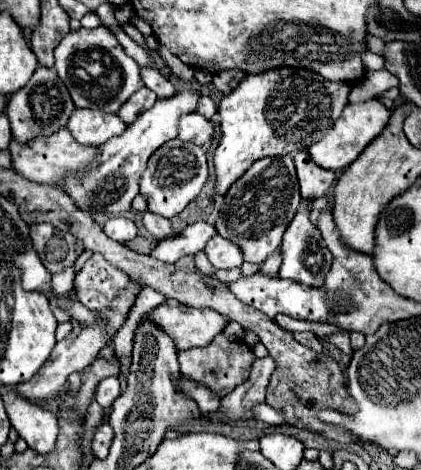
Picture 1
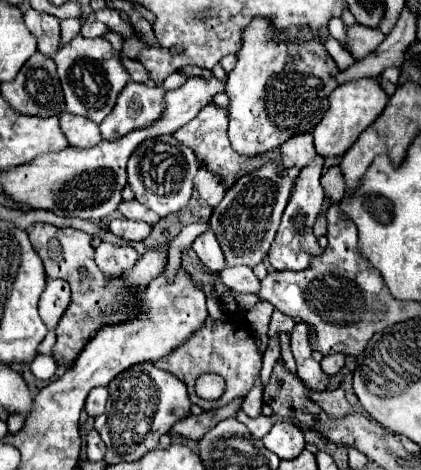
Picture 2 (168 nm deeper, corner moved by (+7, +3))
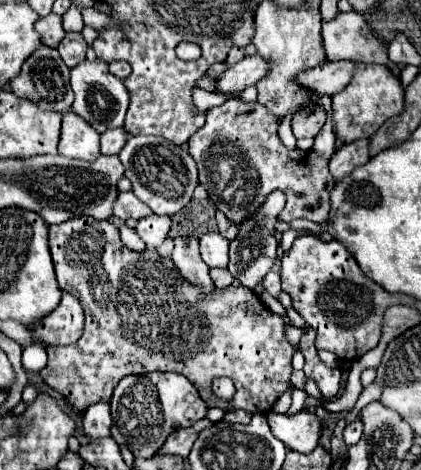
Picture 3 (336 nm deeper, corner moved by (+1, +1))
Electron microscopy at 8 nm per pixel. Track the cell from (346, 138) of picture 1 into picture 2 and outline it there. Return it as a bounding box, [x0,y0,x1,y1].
[314,78,388,158]

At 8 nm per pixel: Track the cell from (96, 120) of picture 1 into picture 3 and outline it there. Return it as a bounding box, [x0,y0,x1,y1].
[58,112,100,162]

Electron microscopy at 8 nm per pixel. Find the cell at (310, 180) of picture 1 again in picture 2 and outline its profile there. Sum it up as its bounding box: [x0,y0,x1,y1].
[282,134,316,166]

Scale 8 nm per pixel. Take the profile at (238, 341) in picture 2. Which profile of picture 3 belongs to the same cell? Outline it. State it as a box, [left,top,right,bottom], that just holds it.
[40,218,294,414]

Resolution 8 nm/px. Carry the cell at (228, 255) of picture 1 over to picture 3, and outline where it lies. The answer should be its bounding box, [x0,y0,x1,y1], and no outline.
[200,232,228,268]

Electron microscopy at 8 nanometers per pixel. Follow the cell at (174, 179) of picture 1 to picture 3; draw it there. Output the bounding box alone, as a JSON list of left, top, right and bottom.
[118,136,198,216]

